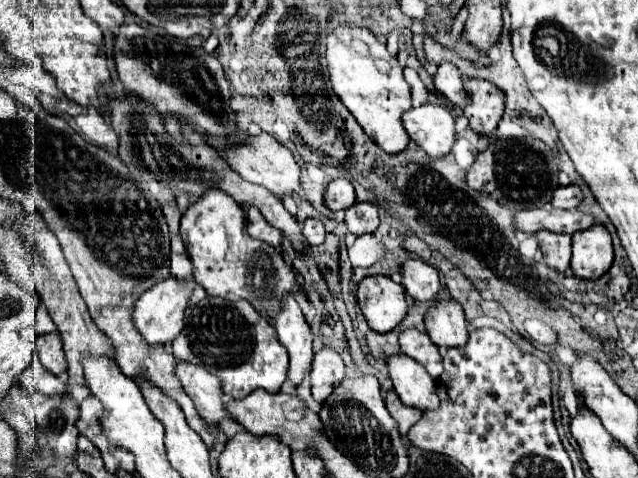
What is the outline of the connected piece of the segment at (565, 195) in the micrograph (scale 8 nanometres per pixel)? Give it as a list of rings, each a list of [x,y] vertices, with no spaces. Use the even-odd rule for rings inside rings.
[[[568,185],[568,187],[558,187],[554,191],[554,197],[552,197],[552,207],[554,209],[576,209],[582,201],[582,191],[578,185]]]

